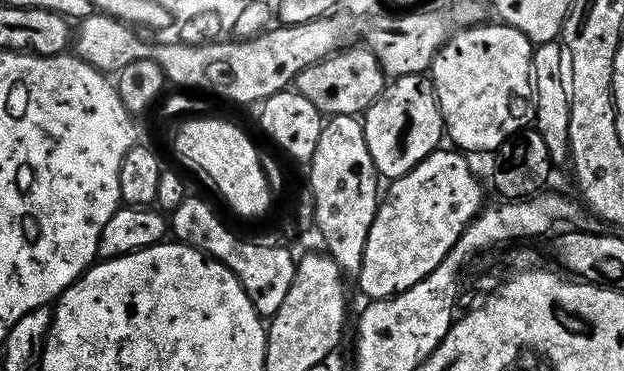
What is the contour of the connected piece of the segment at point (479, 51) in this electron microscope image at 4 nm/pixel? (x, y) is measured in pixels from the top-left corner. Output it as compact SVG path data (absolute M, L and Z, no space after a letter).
M486 23L484 25L474 25L472 29L462 29L454 32L453 36L449 38L449 42L444 45L439 51L439 55L433 61L433 68L431 70L431 80L433 83L433 90L437 93L437 102L441 108L441 114L445 120L445 131L448 140L454 141L458 150L464 151L466 154L474 155L473 153L489 153L489 155L496 154L498 149L503 147L503 143L507 143L509 137L514 137L516 133L522 128L521 121L517 118L517 113L513 110L513 104L524 95L525 92L530 92L531 82L534 80L533 73L533 57L535 45L529 38L524 37L518 29L511 28L510 25L504 23Z

